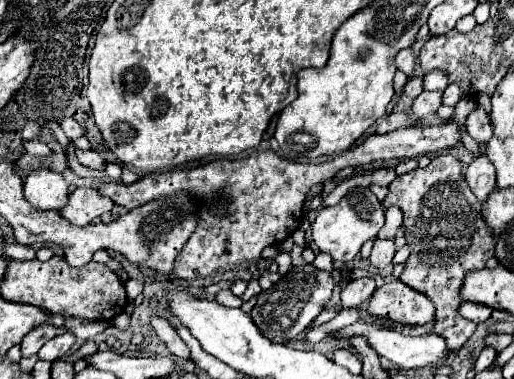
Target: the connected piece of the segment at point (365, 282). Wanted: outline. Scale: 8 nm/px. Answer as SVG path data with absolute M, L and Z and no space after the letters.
M358 277L358 279L352 279L346 289L342 291L342 307L344 309L350 309L350 307L360 307L366 299L372 297L376 289L376 283L374 279L370 277Z

